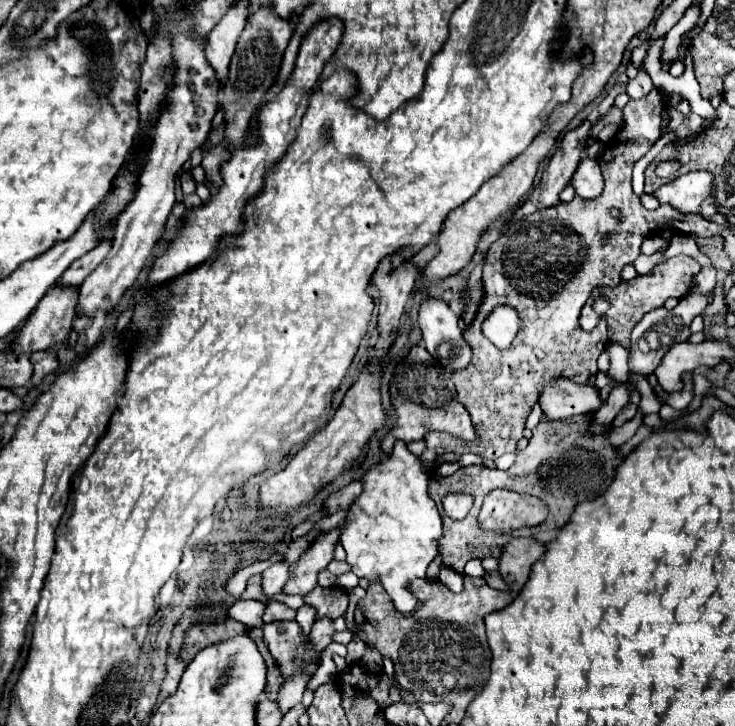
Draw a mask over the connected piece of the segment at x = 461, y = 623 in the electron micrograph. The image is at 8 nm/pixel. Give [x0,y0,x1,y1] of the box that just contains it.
[354,576,512,702]

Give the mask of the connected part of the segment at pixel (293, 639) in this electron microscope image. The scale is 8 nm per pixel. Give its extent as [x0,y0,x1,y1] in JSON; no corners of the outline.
[262,620,318,678]

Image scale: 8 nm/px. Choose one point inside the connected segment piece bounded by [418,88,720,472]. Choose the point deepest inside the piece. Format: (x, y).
(579, 246)

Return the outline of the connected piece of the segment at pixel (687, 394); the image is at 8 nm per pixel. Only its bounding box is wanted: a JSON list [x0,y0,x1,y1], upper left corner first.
[658,374,692,410]

